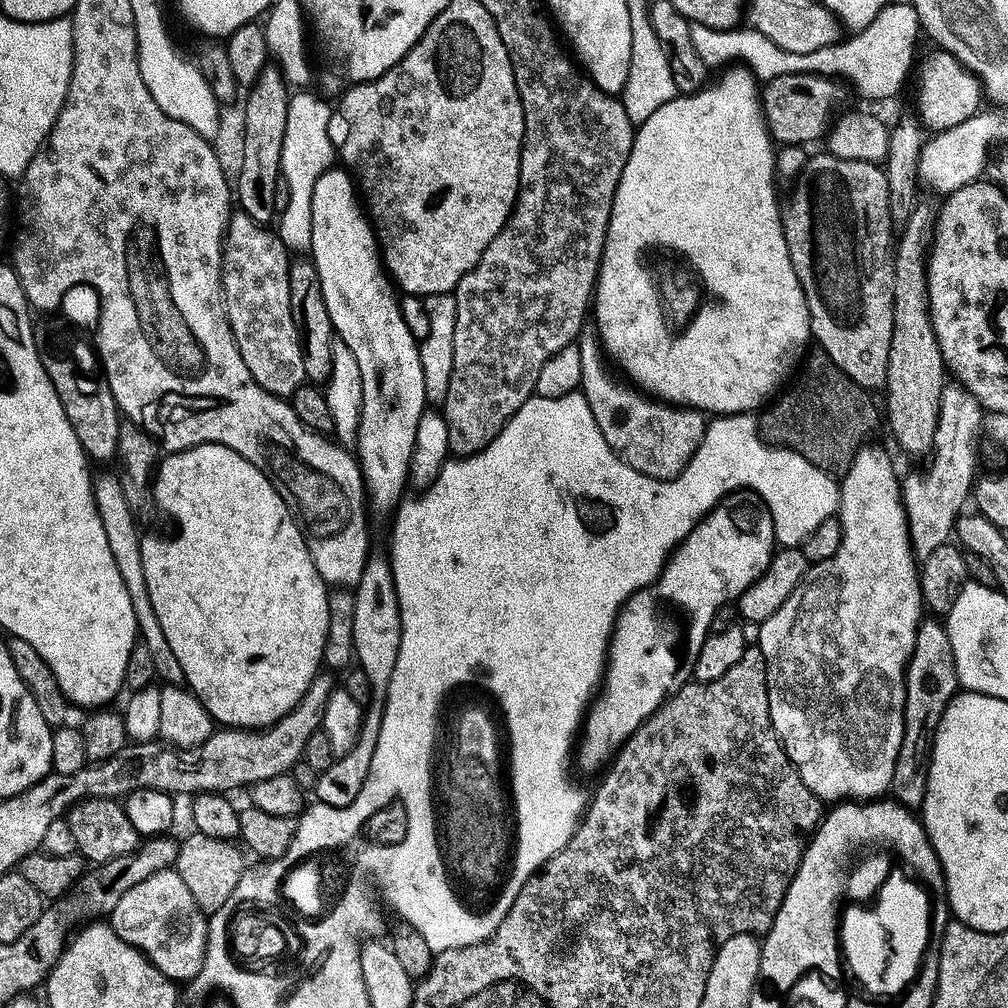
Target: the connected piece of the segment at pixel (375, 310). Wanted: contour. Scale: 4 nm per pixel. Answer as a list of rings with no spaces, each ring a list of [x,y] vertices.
[[[328,171],[314,188],[310,259],[320,275],[337,337],[350,348],[361,371],[364,401],[358,409],[360,433],[355,451],[364,474],[366,500],[375,515],[391,517],[405,499],[404,487],[410,484],[418,422],[429,407],[426,378],[420,344],[406,326],[400,300],[384,267],[377,229],[366,215],[353,177],[347,171],[336,171]]]

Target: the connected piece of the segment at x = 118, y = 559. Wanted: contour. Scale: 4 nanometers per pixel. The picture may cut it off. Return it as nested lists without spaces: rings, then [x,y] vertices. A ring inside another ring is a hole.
[[[119,475],[95,477],[92,489],[98,506],[98,514],[102,518],[102,526],[106,526],[106,539],[110,541],[110,550],[114,554],[114,562],[122,574],[122,582],[126,582],[126,590],[130,590],[130,602],[134,606],[134,618],[138,629],[139,639],[154,654],[157,666],[157,677],[168,686],[184,684],[182,665],[174,650],[170,650],[170,642],[166,642],[166,633],[162,630],[162,622],[158,622],[158,614],[154,614],[154,602],[150,602],[150,586],[146,586],[146,566],[142,566],[142,531],[136,525],[137,513],[125,497],[123,482]]]

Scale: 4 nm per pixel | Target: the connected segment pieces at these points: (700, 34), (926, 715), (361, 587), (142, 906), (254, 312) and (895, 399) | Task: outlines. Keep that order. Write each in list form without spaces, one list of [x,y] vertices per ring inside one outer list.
[[[890,2],[876,15],[870,27],[853,36],[855,37],[852,40],[841,40],[812,54],[802,55],[786,52],[753,28],[722,32],[700,25],[692,27],[692,37],[698,47],[699,56],[710,68],[740,60],[757,81],[764,84],[790,74],[810,73],[831,80],[838,79],[836,76],[844,78],[866,100],[878,102],[896,97],[901,92],[912,66],[914,68],[916,64],[916,46],[919,36],[922,36],[920,15],[916,8],[913,5],[896,5]]]
[[[925,619],[918,630],[914,654],[906,669],[904,741],[902,750],[898,754],[898,766],[894,766],[894,782],[890,793],[891,799],[901,804],[903,808],[923,809],[932,741],[936,738],[936,731],[948,709],[948,704],[960,691],[960,679],[956,673],[948,629],[939,619]]]
[[[373,555],[362,574],[362,582],[354,589],[356,605],[354,606],[354,650],[359,671],[366,674],[375,699],[365,711],[364,721],[360,727],[360,743],[350,754],[333,759],[332,765],[320,773],[320,781],[314,796],[325,808],[349,808],[358,802],[362,786],[370,778],[370,768],[374,762],[374,750],[378,750],[378,738],[382,734],[384,706],[388,691],[398,666],[398,654],[402,650],[402,610],[398,602],[398,590],[394,582],[391,563],[380,556]]]
[[[175,870],[154,874],[146,882],[134,886],[118,902],[110,917],[113,930],[130,946],[137,948],[173,982],[191,982],[203,970],[208,948],[209,917],[194,902],[194,896]]]
[[[237,211],[232,219],[228,222],[228,235],[224,238],[224,305],[228,307],[228,321],[232,327],[232,333],[236,339],[238,350],[242,354],[242,362],[246,362],[250,374],[254,378],[254,382],[258,382],[258,386],[262,386],[262,390],[266,390],[270,394],[281,398],[291,398],[297,390],[301,388],[308,380],[306,374],[306,362],[302,354],[302,342],[298,334],[298,326],[294,322],[294,314],[292,313],[292,266],[294,260],[290,255],[290,249],[280,239],[279,235],[271,227],[264,227],[250,218],[244,211]]]
[[[926,200],[919,201],[912,218],[899,237],[894,256],[894,334],[888,360],[888,424],[896,444],[908,456],[931,453],[938,434],[943,392],[948,371],[938,346],[928,307],[927,253],[935,229],[936,210]]]

